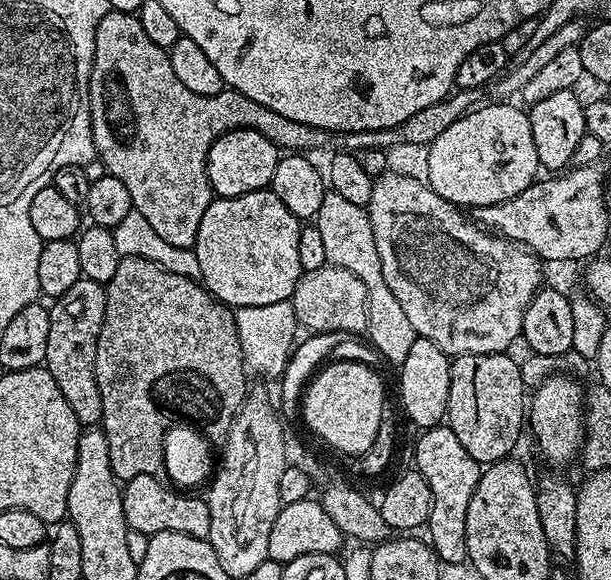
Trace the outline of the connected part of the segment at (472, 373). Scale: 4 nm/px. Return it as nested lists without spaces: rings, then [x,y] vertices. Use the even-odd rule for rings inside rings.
[[[501,353],[499,355],[457,355],[451,360],[450,366],[450,389],[448,390],[448,414],[446,416],[446,426],[452,430],[454,437],[458,437],[458,441],[462,441],[466,453],[470,453],[470,457],[474,457],[474,461],[481,465],[496,463],[499,459],[509,458],[513,454],[512,451],[516,447],[516,442],[520,439],[520,430],[526,427],[526,391],[524,395],[524,375],[520,372],[520,367],[511,359],[511,354]]]

